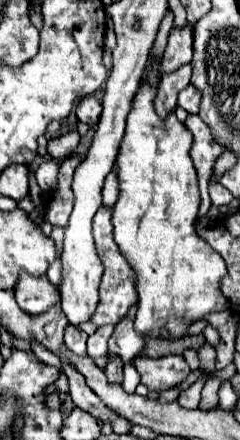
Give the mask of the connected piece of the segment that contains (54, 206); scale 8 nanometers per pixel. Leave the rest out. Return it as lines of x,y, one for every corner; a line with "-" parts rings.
73,155
69,159
65,159
61,163
59,169
59,191
55,195
47,197
47,207
45,207
45,215
51,221
51,225
61,225
65,227
71,209
73,209
73,193
71,193
71,177
75,167
79,165
79,161
83,159
83,155

